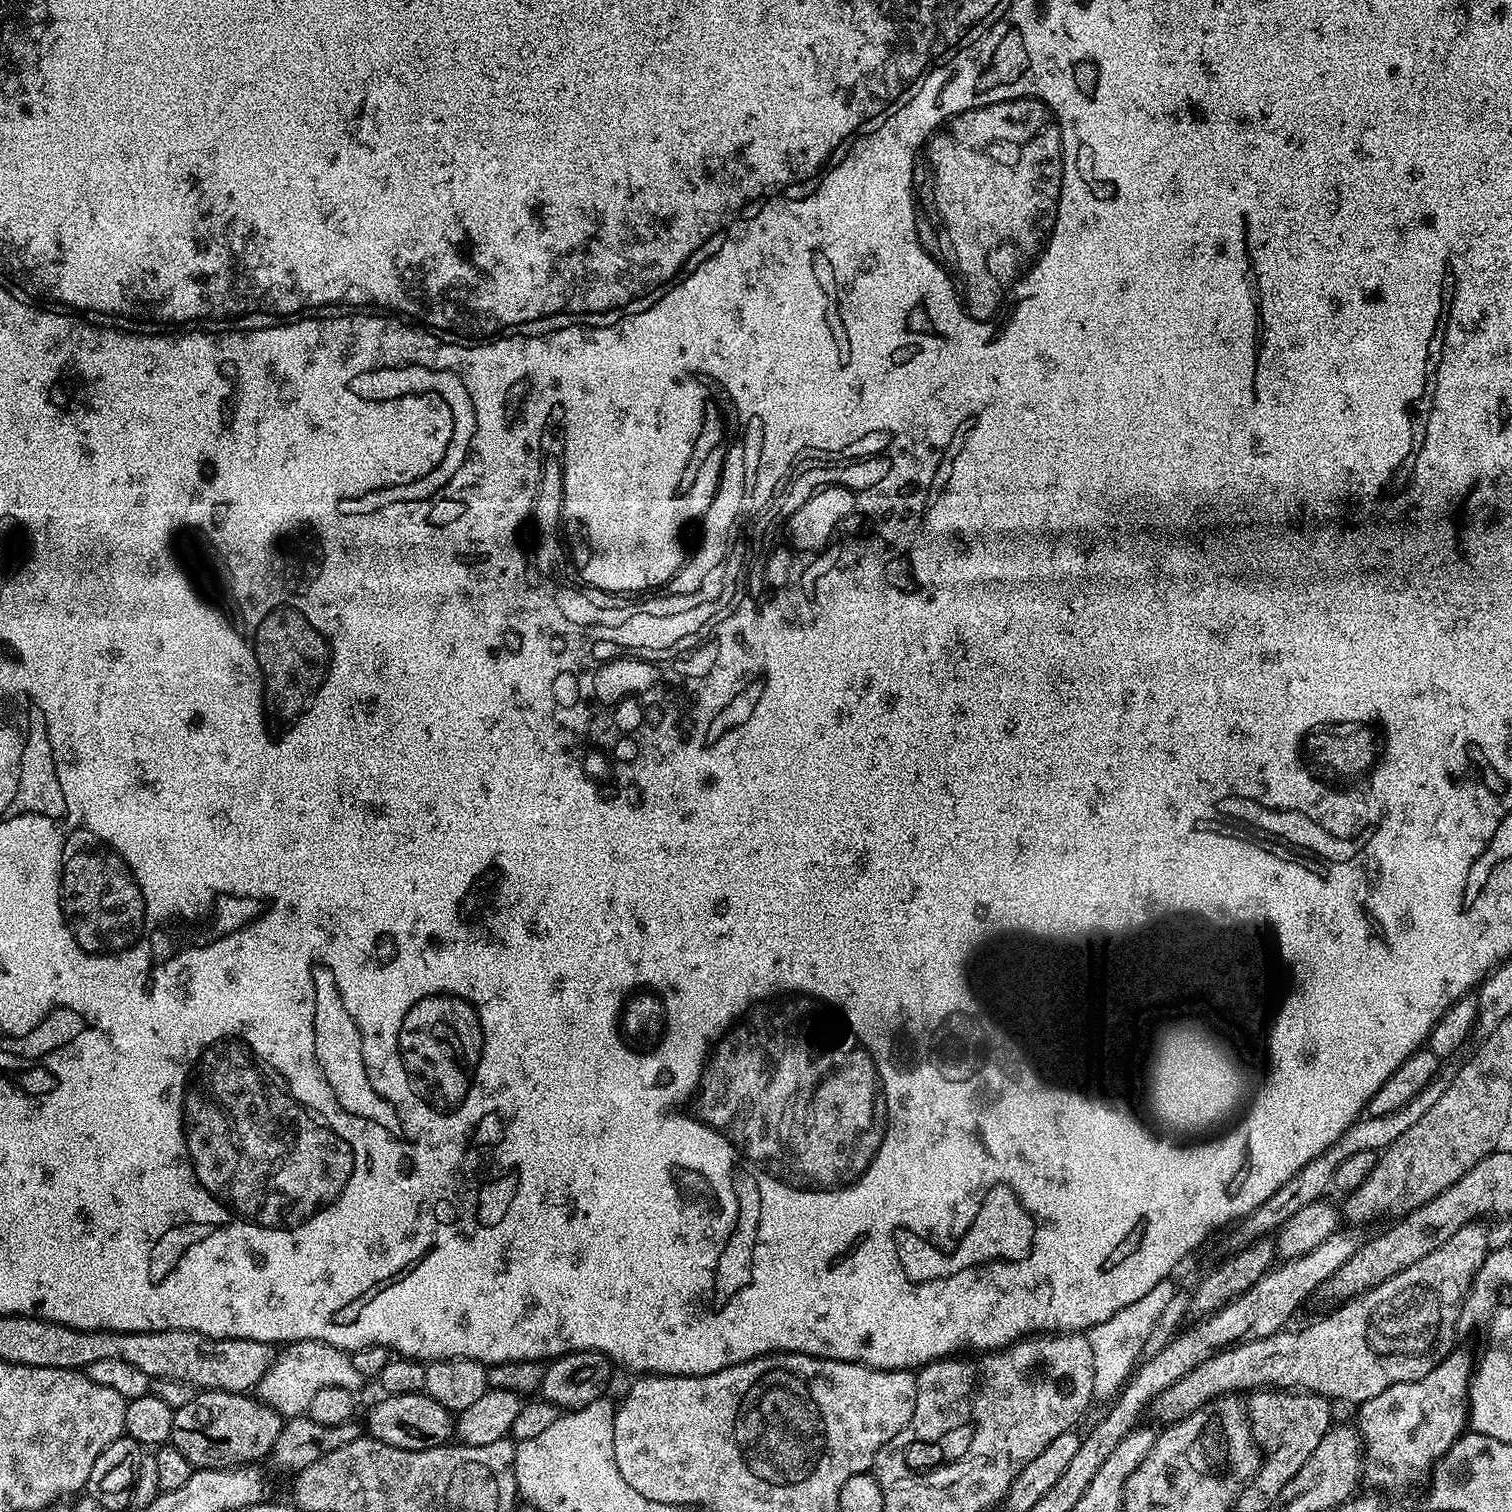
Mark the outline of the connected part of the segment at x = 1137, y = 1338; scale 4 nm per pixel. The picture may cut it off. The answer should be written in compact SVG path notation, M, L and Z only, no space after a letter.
M1172 1282L1154 1286L1150 1294L1142 1294L1138 1302L1130 1302L1126 1310L1118 1310L1106 1322L1098 1322L1098 1326L1087 1329L1086 1335L1090 1342L1090 1350L1094 1350L1094 1390L1093 1397L1097 1401L1111 1401L1120 1392L1129 1376L1132 1375L1141 1359L1141 1352L1154 1324L1165 1319L1164 1311L1172 1304L1176 1296L1176 1288Z

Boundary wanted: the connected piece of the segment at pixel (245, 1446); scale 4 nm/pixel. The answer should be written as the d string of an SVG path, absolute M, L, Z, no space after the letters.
M200 1390L193 1395L190 1402L186 1402L186 1406L175 1409L170 1444L171 1447L182 1450L182 1454L192 1463L193 1469L252 1466L260 1462L263 1456L264 1459L271 1457L272 1447L274 1442L278 1442L278 1434L282 1434L284 1422L285 1417L259 1398L239 1392Z

